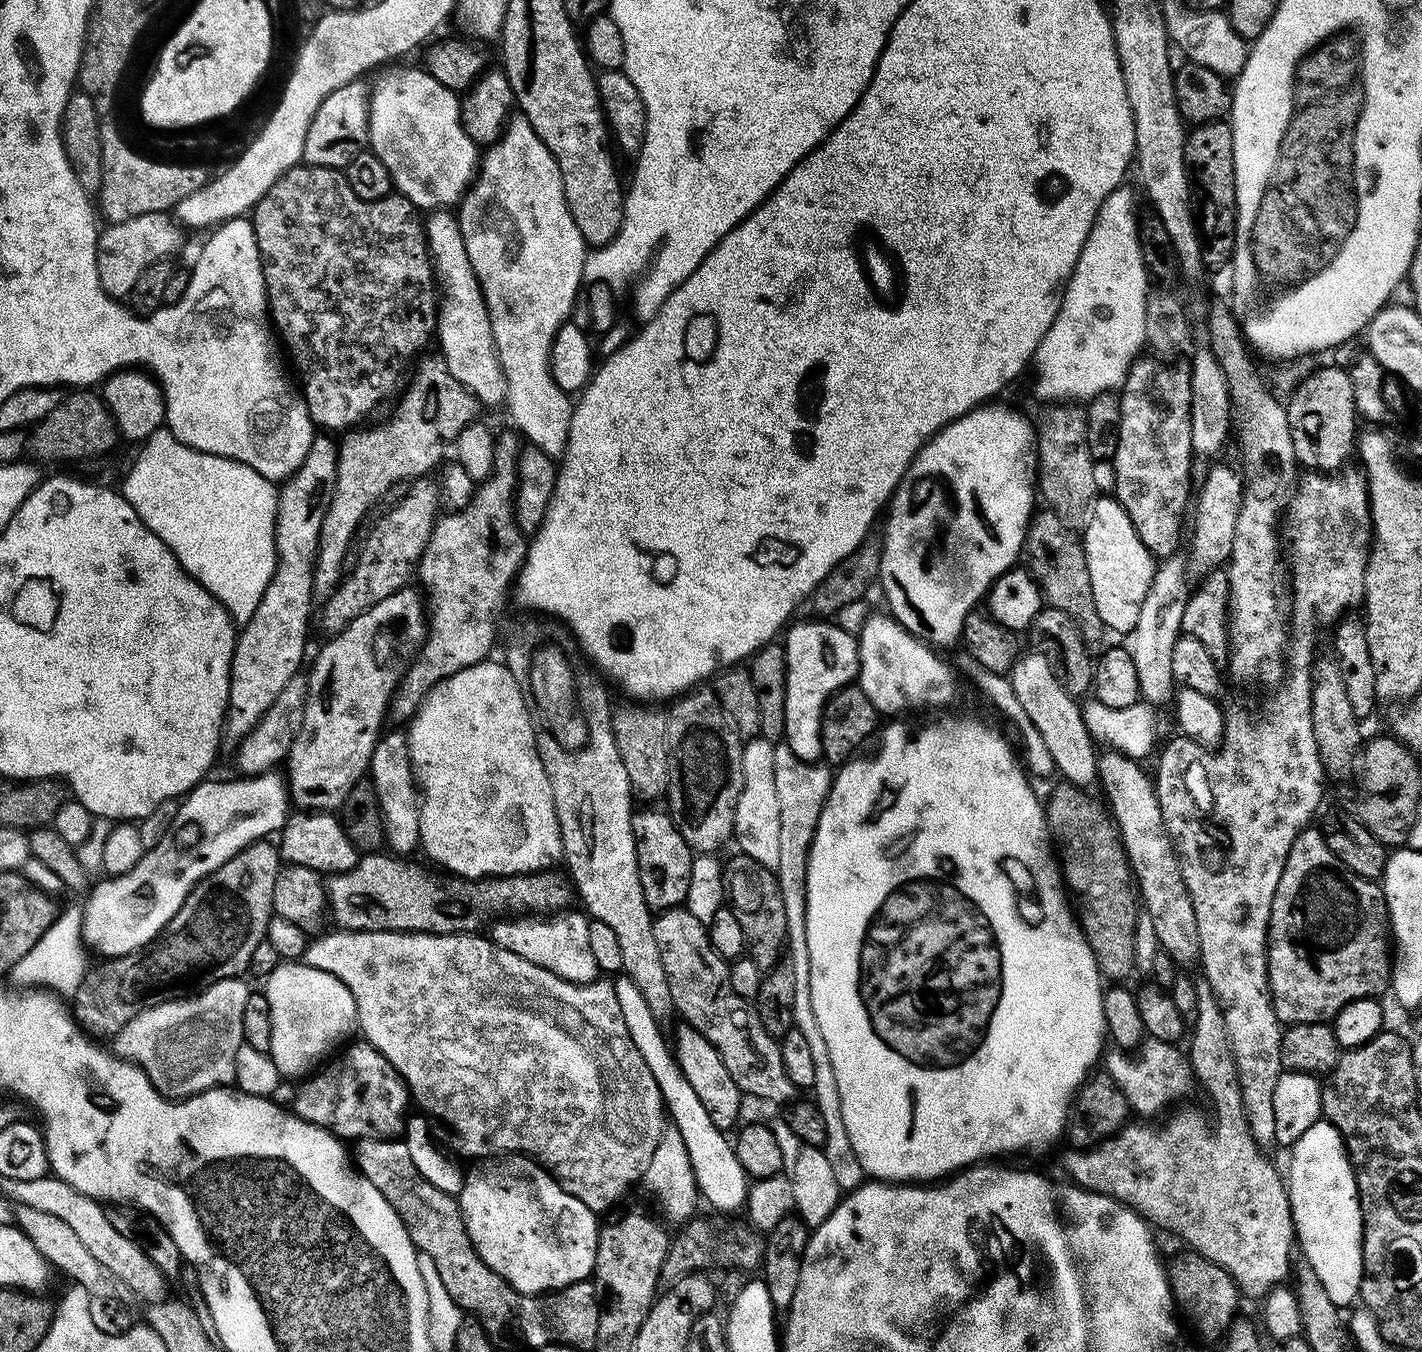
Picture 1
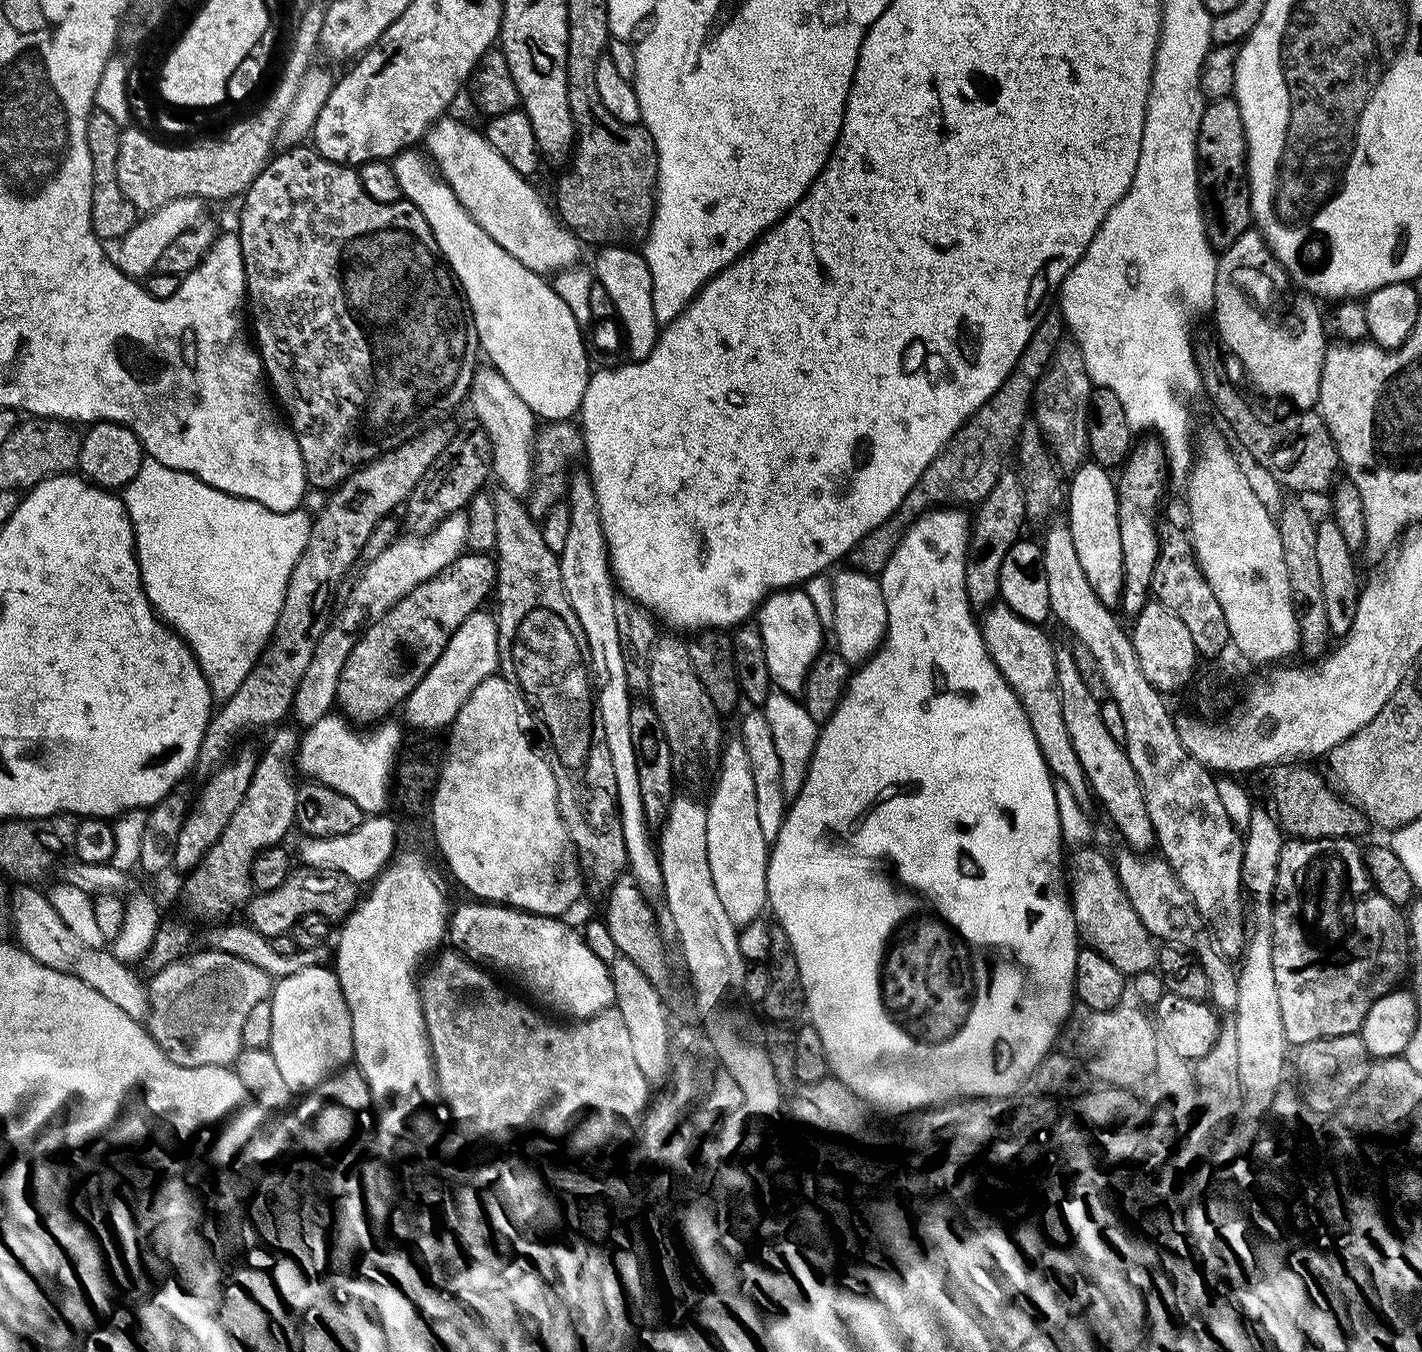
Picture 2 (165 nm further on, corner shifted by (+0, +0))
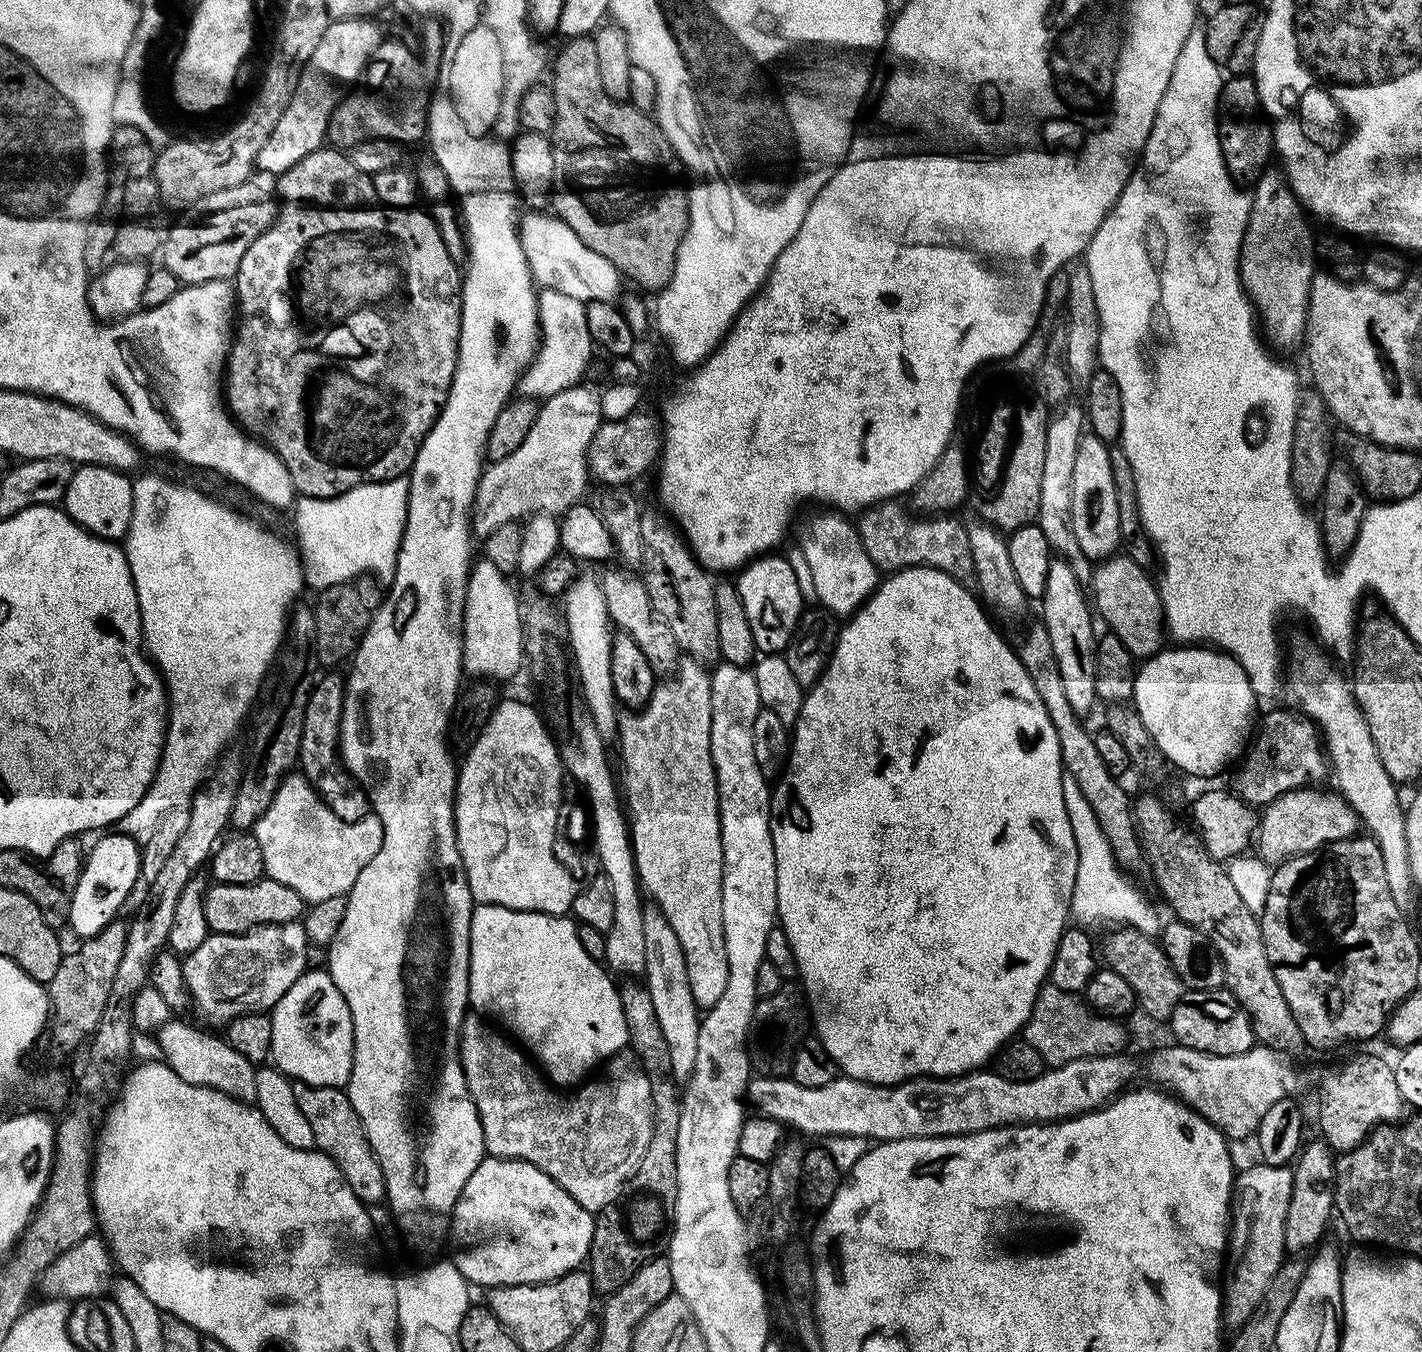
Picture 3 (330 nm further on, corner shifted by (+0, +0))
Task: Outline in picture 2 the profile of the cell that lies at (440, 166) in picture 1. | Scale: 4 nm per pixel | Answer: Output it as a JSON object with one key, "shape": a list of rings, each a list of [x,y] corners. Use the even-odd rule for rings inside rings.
{"shape":[[[448,119],[437,120],[429,128],[422,144],[423,147],[428,147],[428,152],[436,163],[435,171],[439,173],[444,183],[449,184],[454,190],[458,202],[462,202],[462,206],[474,218],[474,222],[478,222],[478,226],[482,226],[482,230],[486,230],[486,234],[490,234],[490,238],[494,238],[494,242],[498,242],[502,250],[514,254],[514,258],[518,258],[518,262],[522,262],[522,266],[526,266],[532,272],[555,274],[573,267],[579,261],[576,259],[580,256],[580,248],[582,249],[581,241],[564,227],[557,213],[549,205],[549,209],[544,205],[543,198],[528,185],[531,183],[520,176],[518,170],[514,170],[514,166],[510,166],[510,162],[506,162],[506,158],[502,158],[498,150],[494,150],[494,146],[490,146],[483,131],[476,129],[475,132],[474,129],[467,128],[456,120]]]}

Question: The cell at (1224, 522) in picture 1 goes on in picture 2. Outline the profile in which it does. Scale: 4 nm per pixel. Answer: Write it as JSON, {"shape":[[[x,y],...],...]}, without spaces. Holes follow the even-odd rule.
{"shape":[[[1255,227],[1247,228],[1230,247],[1219,253],[1216,261],[1216,281],[1214,282],[1214,302],[1211,311],[1216,312],[1214,331],[1223,347],[1236,355],[1238,363],[1244,367],[1248,380],[1264,396],[1281,396],[1289,400],[1296,410],[1312,410],[1320,399],[1322,382],[1322,362],[1330,343],[1326,335],[1322,308],[1311,295],[1295,296],[1293,281],[1288,272],[1278,262],[1278,258],[1268,248],[1264,235]]]}

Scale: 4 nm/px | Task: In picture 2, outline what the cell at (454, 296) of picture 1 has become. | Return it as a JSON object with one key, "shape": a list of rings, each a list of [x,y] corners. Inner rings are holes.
{"shape":[[[491,366],[477,367],[473,373],[470,404],[471,400],[475,423],[484,429],[492,447],[491,471],[495,483],[516,497],[527,497],[532,486],[532,444],[536,441],[538,417],[514,394],[514,386]]]}

